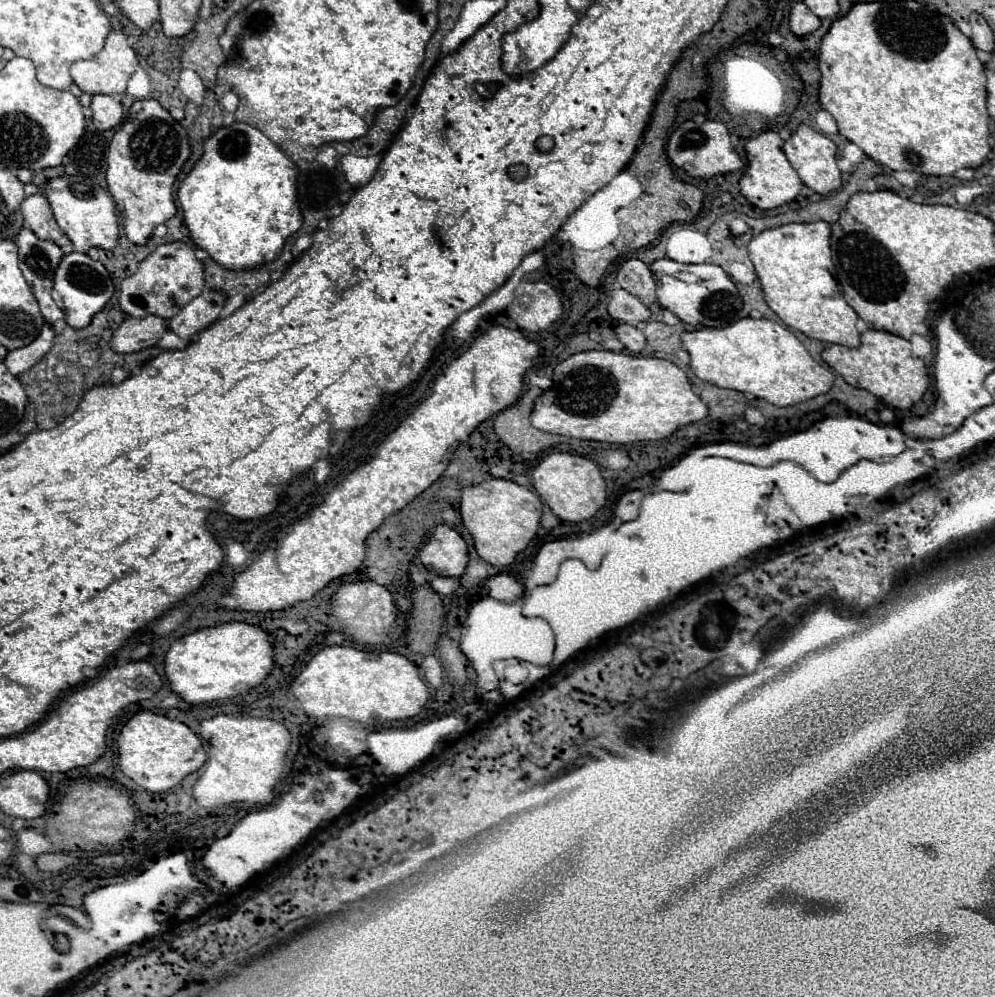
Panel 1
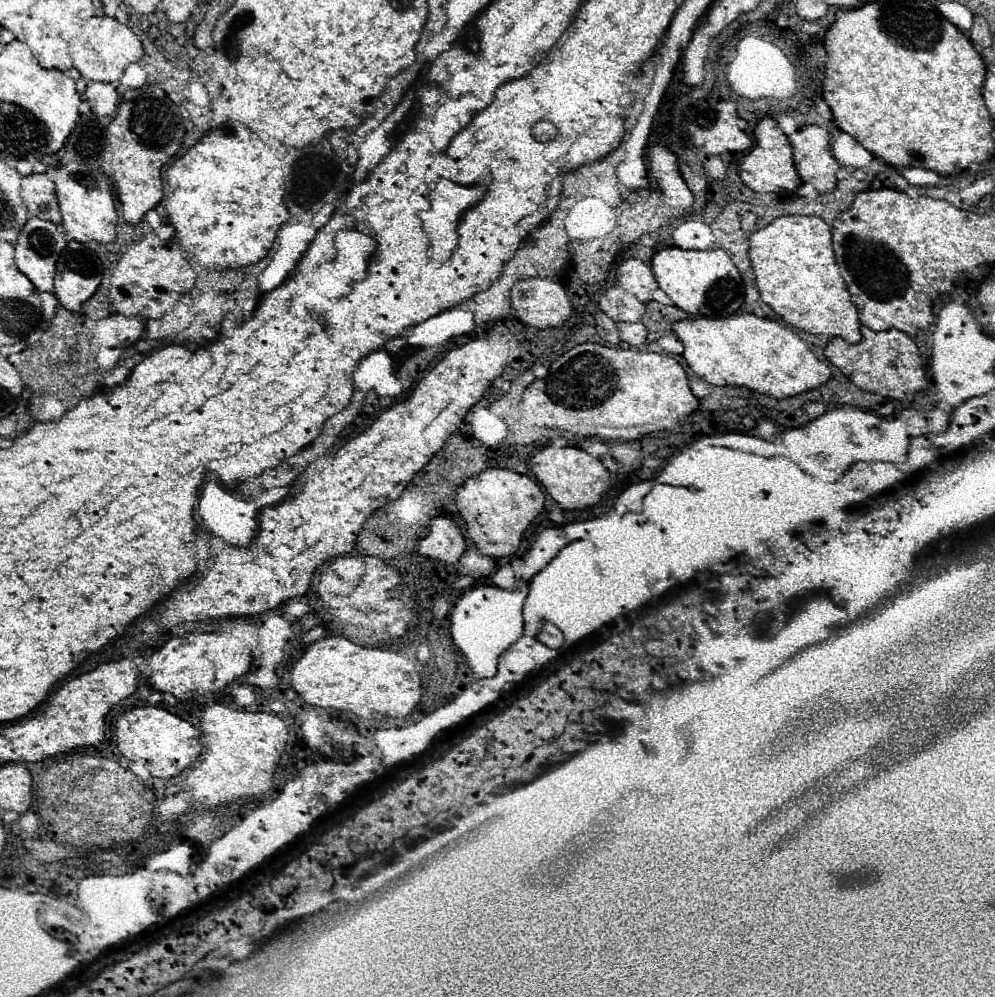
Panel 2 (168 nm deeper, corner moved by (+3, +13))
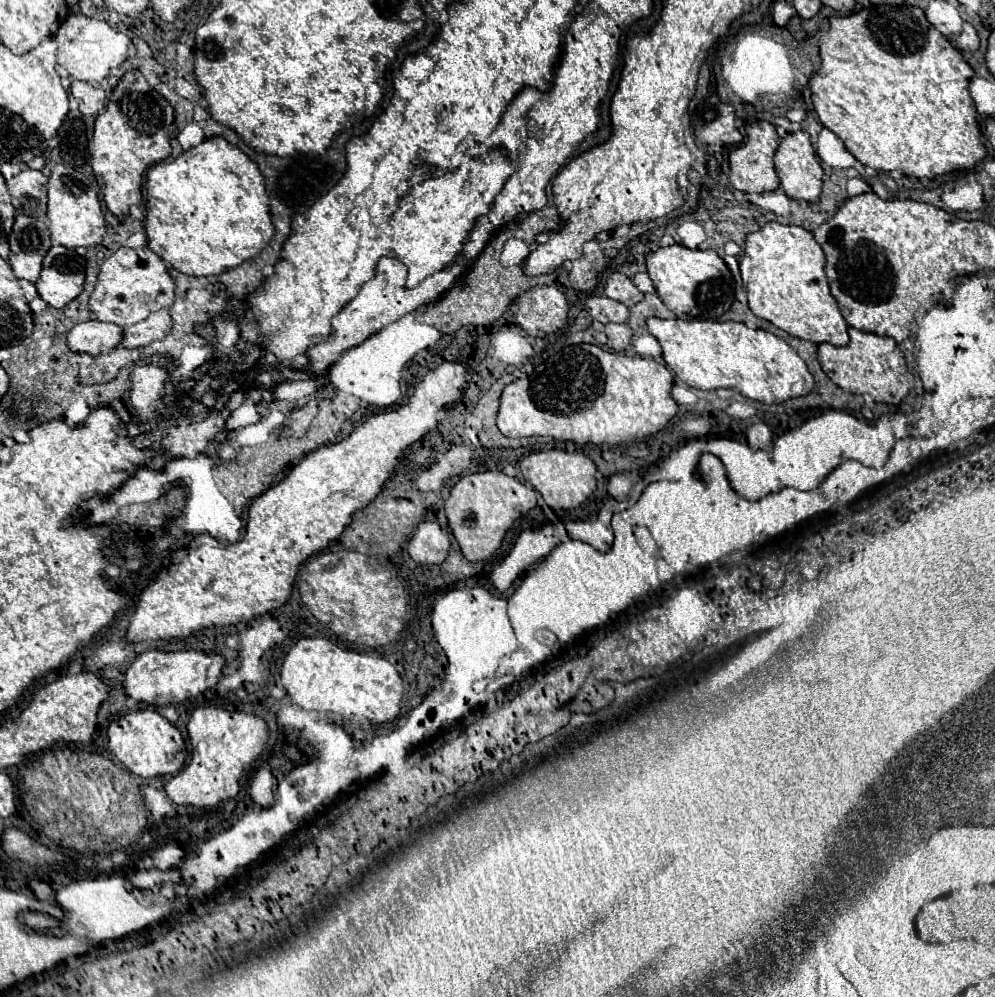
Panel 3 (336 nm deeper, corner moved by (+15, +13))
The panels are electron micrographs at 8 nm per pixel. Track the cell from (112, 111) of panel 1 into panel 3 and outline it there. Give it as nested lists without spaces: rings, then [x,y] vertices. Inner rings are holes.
[[[72,81],[70,93],[78,99],[82,115],[98,115],[98,113],[104,111],[106,93],[104,93],[102,87],[94,87],[86,81]]]

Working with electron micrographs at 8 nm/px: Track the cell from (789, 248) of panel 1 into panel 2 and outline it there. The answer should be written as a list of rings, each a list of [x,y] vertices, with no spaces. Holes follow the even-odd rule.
[[[780,215],[772,223],[754,231],[748,239],[748,257],[756,273],[760,297],[778,311],[788,323],[822,337],[844,337],[846,341],[860,341],[860,319],[848,287],[838,271],[832,251],[832,227],[822,217],[814,215]]]

